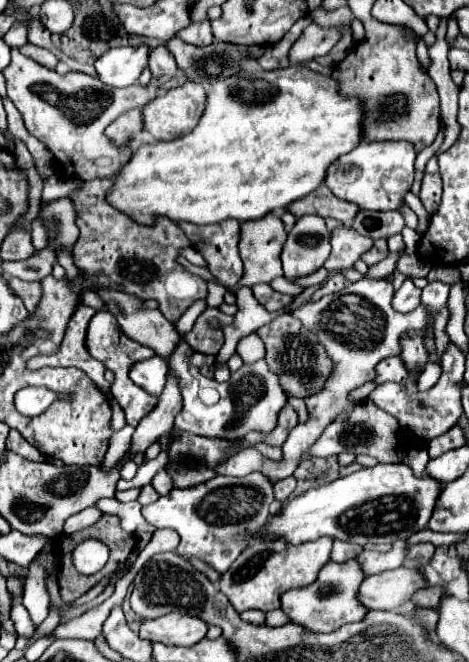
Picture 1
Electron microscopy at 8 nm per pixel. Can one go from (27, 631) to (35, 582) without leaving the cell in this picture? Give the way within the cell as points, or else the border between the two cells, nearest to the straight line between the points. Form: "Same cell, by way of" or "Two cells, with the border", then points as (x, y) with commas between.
Two cells, with the border (29, 614), (30, 618), (32, 619), (32, 622), (34, 622), (34, 625), (36, 627)

